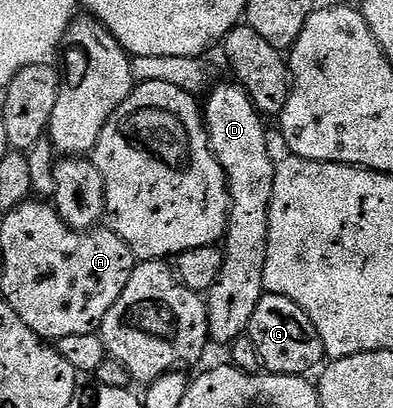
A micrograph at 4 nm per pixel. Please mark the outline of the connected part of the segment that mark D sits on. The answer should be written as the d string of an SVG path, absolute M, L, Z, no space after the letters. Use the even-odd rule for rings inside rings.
M229 81L217 91L211 91L207 92L208 100L203 100L202 114L208 129L208 146L228 176L230 206L228 230L222 240L224 264L214 285L206 293L208 334L213 344L231 345L247 332L250 317L254 317L258 301L266 294L264 270L268 248L268 206L274 193L276 163L268 152L265 120L243 87Z

